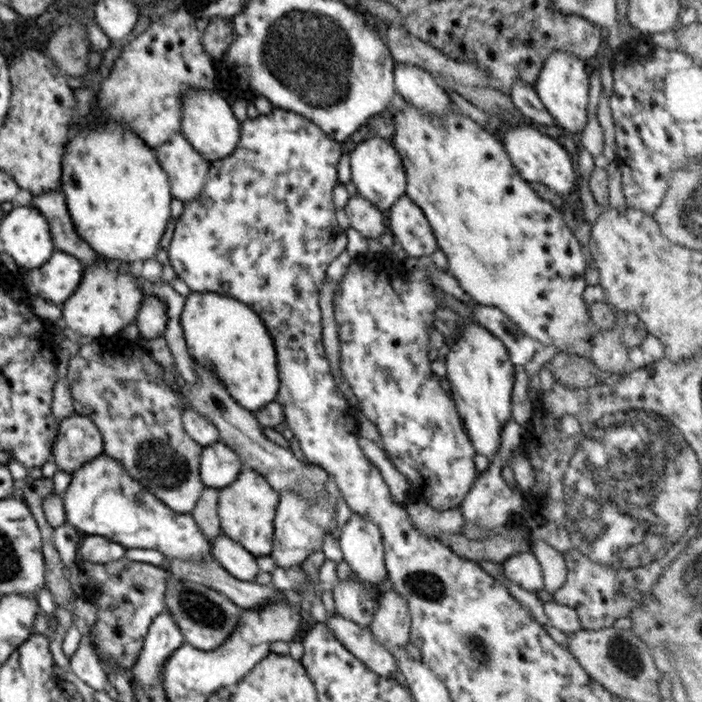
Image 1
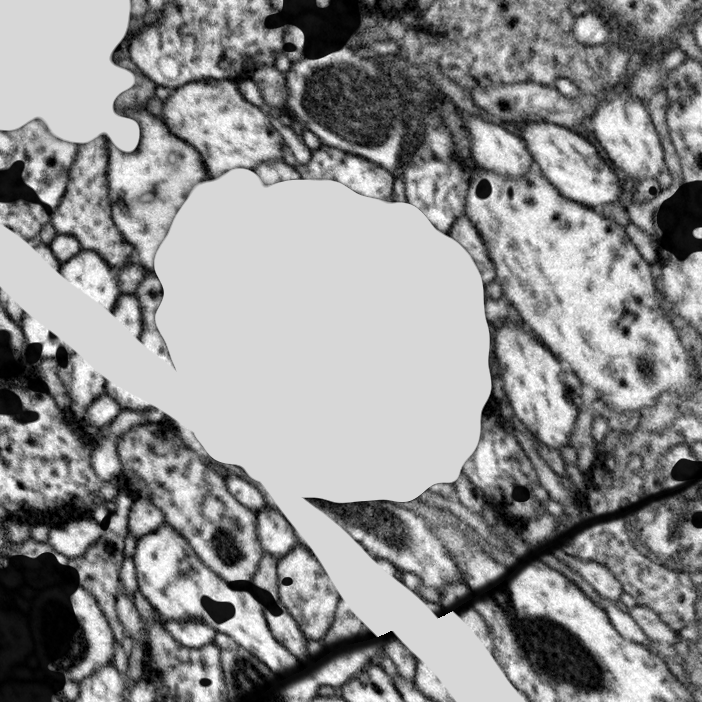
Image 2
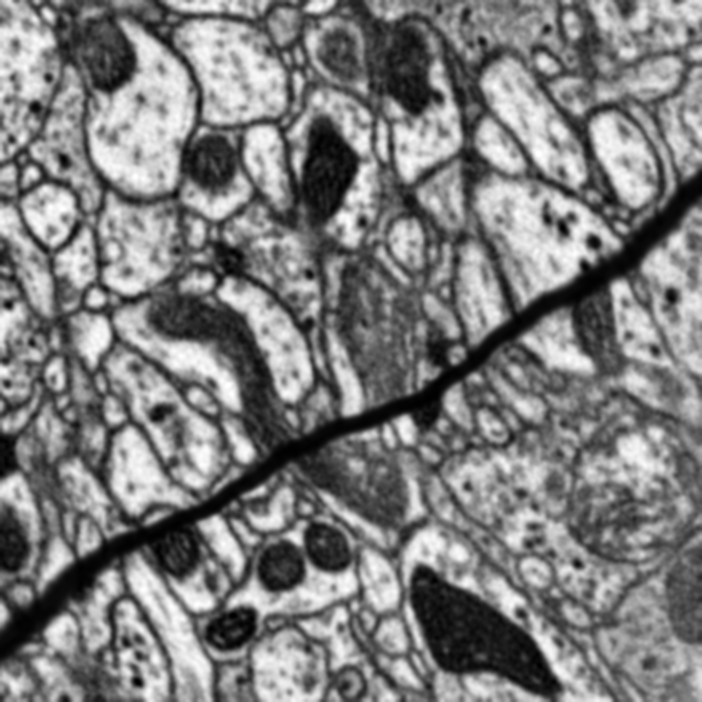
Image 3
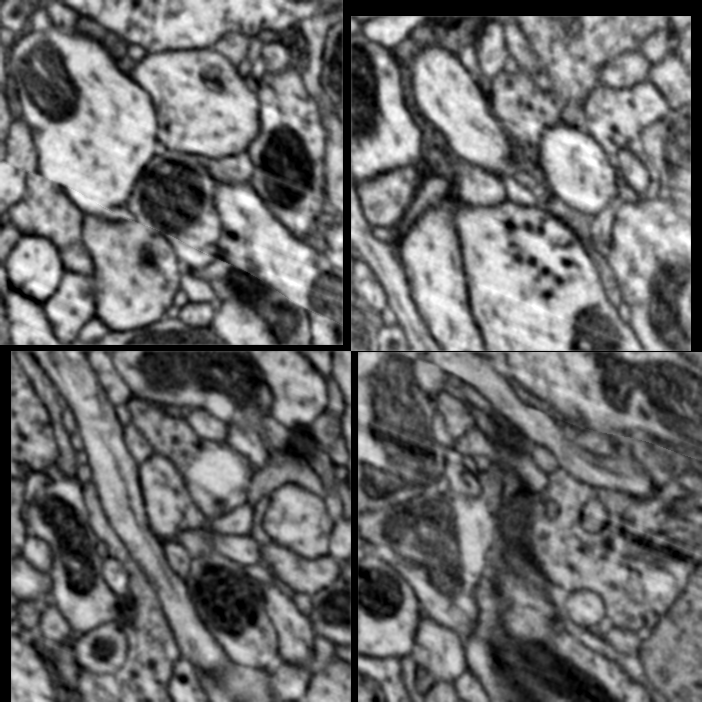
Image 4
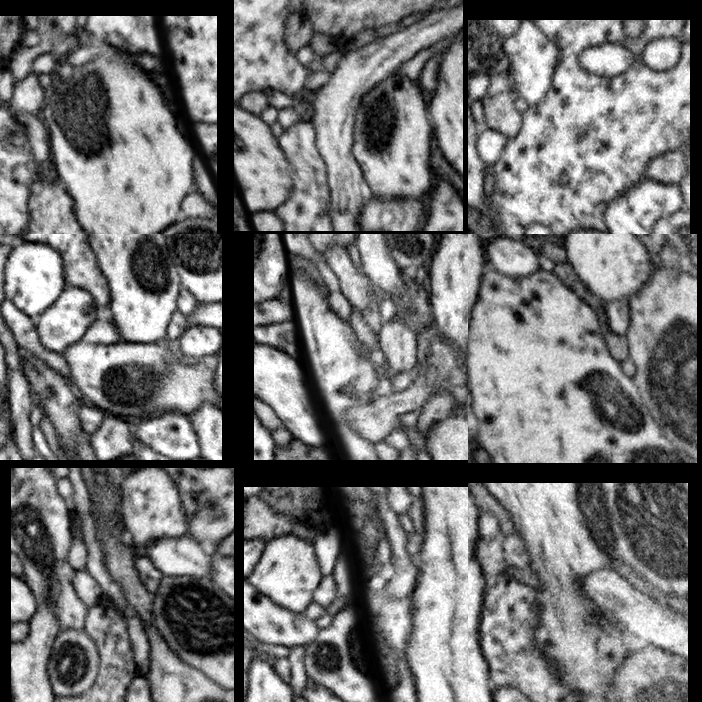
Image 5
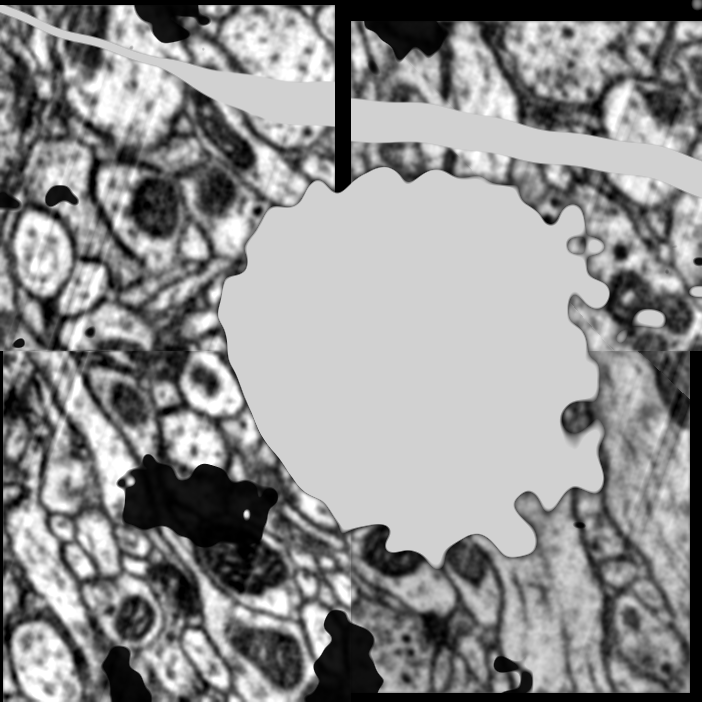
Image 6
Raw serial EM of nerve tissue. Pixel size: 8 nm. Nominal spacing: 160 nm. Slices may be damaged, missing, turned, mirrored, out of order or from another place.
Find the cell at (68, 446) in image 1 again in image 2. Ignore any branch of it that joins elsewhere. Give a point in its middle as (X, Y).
(145, 517)

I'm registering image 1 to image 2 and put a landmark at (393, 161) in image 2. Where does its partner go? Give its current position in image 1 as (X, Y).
(345, 124)

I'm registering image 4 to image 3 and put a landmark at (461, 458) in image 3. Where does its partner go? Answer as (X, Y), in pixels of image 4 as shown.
(500, 496)

